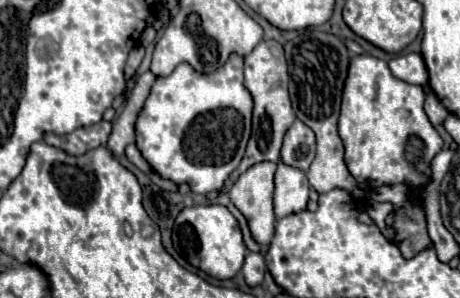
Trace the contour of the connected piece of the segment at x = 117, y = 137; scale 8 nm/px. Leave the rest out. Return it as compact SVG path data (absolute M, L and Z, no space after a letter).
M150 70L144 72L136 80L136 86L134 86L130 98L126 100L126 106L124 106L122 114L114 120L112 134L108 138L108 148L112 150L114 156L122 156L124 148L128 144L136 142L136 118L138 118L140 110L144 108L144 102L150 94L150 88L152 88L154 80L156 80L156 76Z

